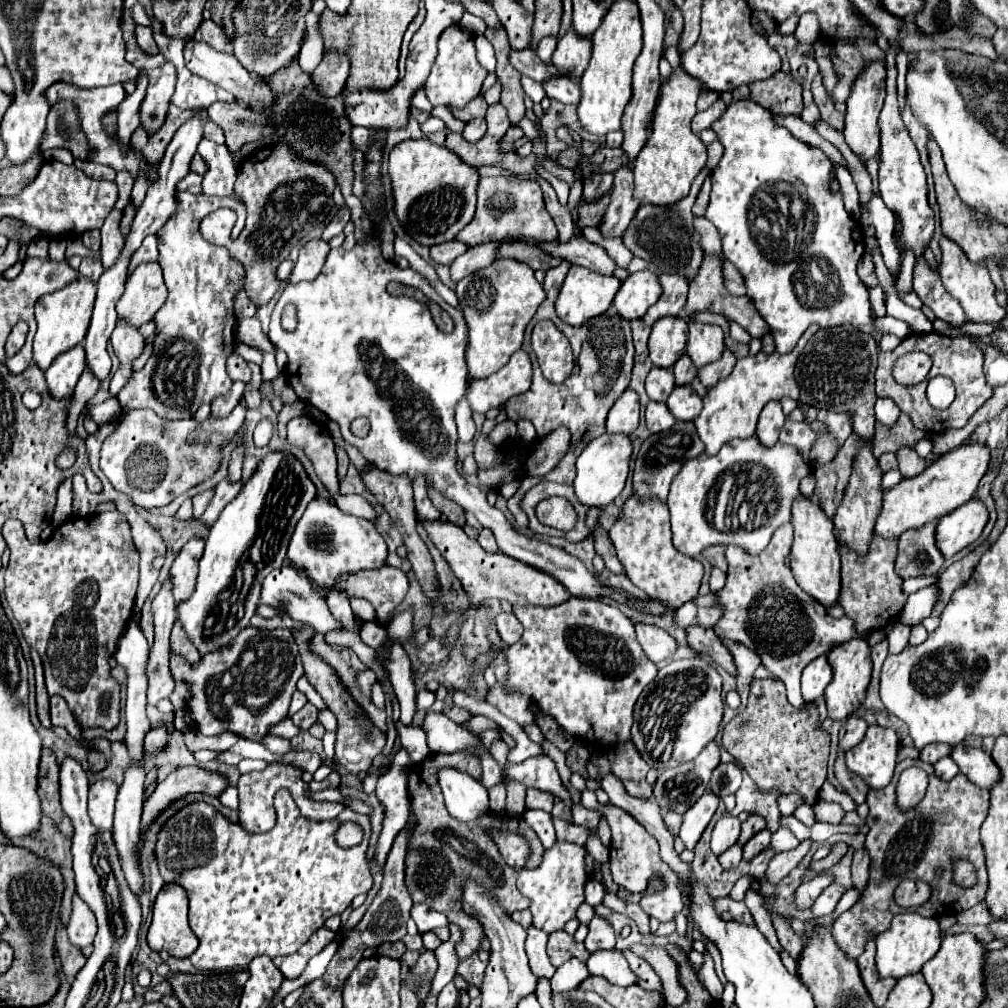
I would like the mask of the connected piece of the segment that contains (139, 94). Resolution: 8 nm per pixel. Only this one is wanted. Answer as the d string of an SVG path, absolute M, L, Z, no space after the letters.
M144 71L138 73L136 77L136 91L132 95L128 95L122 105L118 107L118 137L120 143L128 143L130 135L140 127L140 105L142 99L146 95L146 87L148 87L148 77Z

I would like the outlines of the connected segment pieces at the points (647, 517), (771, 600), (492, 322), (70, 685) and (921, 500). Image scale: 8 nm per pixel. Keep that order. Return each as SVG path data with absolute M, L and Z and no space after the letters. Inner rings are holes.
M630 495L624 501L622 513L614 521L610 529L610 539L616 547L618 559L624 567L626 577L642 589L648 597L658 597L672 607L680 607L686 601L696 599L700 581L704 575L704 567L694 557L682 555L672 545L670 535L670 513L666 503L662 501L642 501L636 495Z
M792 523L780 525L770 545L760 555L750 555L742 547L728 545L728 579L726 587L718 593L724 607L724 617L716 623L714 631L722 639L732 639L760 655L762 665L786 685L788 701L802 707L806 701L800 693L800 675L804 667L820 655L826 655L836 643L858 637L854 623L848 617L834 619L826 613L814 597L798 589L790 573L788 555L792 545Z
M496 259L490 267L464 277L458 281L456 295L470 329L466 363L472 379L484 379L508 363L510 355L522 347L526 325L546 299L534 271L514 259Z
M108 511L108 513L100 513L100 515L90 515L90 517L70 517L64 525L60 525L54 535L44 541L44 543L30 543L24 535L24 527L18 519L10 519L6 521L4 529L2 529L2 535L8 543L8 549L10 549L10 563L8 563L8 569L6 569L6 599L8 599L8 605L22 629L22 635L24 639L28 641L30 647L38 649L40 657L42 657L42 663L44 663L44 677L46 677L46 689L50 695L60 695L66 699L68 707L72 709L72 713L80 719L82 727L104 727L104 729L114 729L118 723L120 723L120 683L110 675L110 665L108 665L108 659L116 653L116 647L118 647L118 639L120 635L124 633L126 629L126 621L130 621L132 617L132 607L134 607L134 597L136 597L136 589L138 589L138 549L134 545L134 539L132 539L132 533L130 533L130 525L128 525L128 519L118 513L118 511ZM110 691L112 693L112 701L110 701L110 713L104 715L100 711L100 697L102 693Z
M968 441L940 455L920 475L902 479L894 487L884 489L882 509L876 519L874 533L886 539L894 539L900 537L910 527L922 527L924 523L930 523L934 519L952 513L954 509L958 509L960 505L968 503L974 497L980 479L988 471L988 463L990 463L990 449L984 443Z

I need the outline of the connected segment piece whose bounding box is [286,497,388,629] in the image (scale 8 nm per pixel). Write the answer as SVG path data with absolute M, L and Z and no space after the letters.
M314 497L296 525L286 561L290 567L304 571L314 585L326 589L326 603L330 611L346 625L346 629L352 629L354 621L352 621L350 597L342 587L338 587L338 577L362 569L378 569L386 563L386 555L388 555L386 543L382 535L376 531L374 523L342 513L336 507L336 503L324 497Z

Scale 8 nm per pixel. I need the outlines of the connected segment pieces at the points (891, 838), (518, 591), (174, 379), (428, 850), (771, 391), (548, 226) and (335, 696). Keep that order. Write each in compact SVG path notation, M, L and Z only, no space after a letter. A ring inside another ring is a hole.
M904 759L896 765L894 781L882 789L870 789L866 803L870 807L870 815L866 817L870 831L864 845L870 853L870 879L858 903L842 913L832 925L834 939L854 959L864 953L864 947L872 937L890 927L894 915L904 911L894 903L894 889L900 881L934 881L934 897L926 905L918 907L918 913L924 917L958 915L960 911L980 903L988 889L988 873L978 837L980 825L986 819L986 809L990 805L988 789L974 785L964 773L958 773L950 781L942 781L934 775L932 765L926 765L920 759ZM910 765L922 767L928 773L930 783L924 799L914 809L900 811L896 807L894 789L898 775ZM950 857L970 857L970 861L974 861L974 867L978 867L978 885L974 889L954 889L954 885L950 885Z
M422 521L422 525L430 541L436 545L442 557L450 563L454 575L462 581L462 587L472 607L482 605L486 599L506 599L510 603L524 603L524 605L530 603L530 605L542 605L542 607L560 605L566 599L570 599L570 593L566 593L566 589L560 587L560 583L554 581L548 573L542 573L520 561L514 561L512 557L504 557L504 553L496 553L496 555L486 553L478 545L478 541L470 539L460 527L442 523L442 521Z
M178 193L178 207L164 223L164 227L156 233L158 237L158 263L164 271L164 283L168 287L166 305L156 313L156 339L154 351L146 365L140 371L134 371L126 383L126 387L116 395L122 409L152 409L158 417L166 419L190 419L202 403L212 403L218 393L226 393L230 389L232 379L226 373L226 359L234 353L234 297L244 287L244 269L242 263L236 261L226 247L210 245L200 233L200 221L214 213L216 209L228 207L236 211L236 223L232 229L232 239L240 235L246 221L246 207L230 197L208 197L208 195L184 195Z
M466 749L450 755L430 755L424 763L416 765L416 771L410 771L408 791L412 811L418 821L418 829L414 829L414 835L410 835L410 853L406 857L406 887L414 903L424 903L434 911L444 913L448 917L448 923L460 927L462 939L456 943L455 948L458 957L466 959L478 951L480 941L484 937L482 925L478 925L478 921L474 921L472 917L466 917L466 913L462 913L458 905L458 885L466 877L478 877L498 897L498 901L502 901L502 907L508 913L526 909L530 901L522 897L522 893L516 887L516 871L504 863L504 859L498 853L498 847L484 833L486 827L500 827L500 817L486 815L476 821L462 823L456 821L450 813L446 813L444 797L442 791L438 789L438 777L436 777L436 771L442 765L454 765L456 769L462 769L470 775L482 773L478 755Z
M808 327L799 339L792 353L780 355L780 353L756 353L756 355L746 355L742 359L736 361L732 373L718 381L716 385L706 389L706 397L704 397L704 409L702 413L694 419L694 425L698 429L700 439L706 445L706 453L714 455L718 453L718 449L726 443L732 441L736 437L746 439L752 437L756 431L756 423L758 423L758 415L762 411L762 407L768 401L780 401L782 397L792 397L798 399L798 383L794 381L794 365L796 359L800 357L800 346L806 346L806 343L815 335L819 328Z
M482 177L478 183L478 207L474 219L458 233L458 241L466 245L480 245L504 237L534 237L554 241L558 237L556 225L548 215L540 185L534 181L508 181L504 177Z
M302 627L302 629L292 629L292 635L298 643L300 655L302 655L302 663L304 663L304 671L308 681L314 685L314 689L320 693L320 697L324 699L326 707L336 715L338 719L338 731L336 731L336 759L340 765L344 765L350 773L360 773L370 769L372 759L384 749L386 745L386 733L382 733L366 715L366 711L352 699L352 695L348 693L346 685L342 683L342 679L338 677L338 673L320 657L310 649L310 639L316 635L316 631L312 627Z

